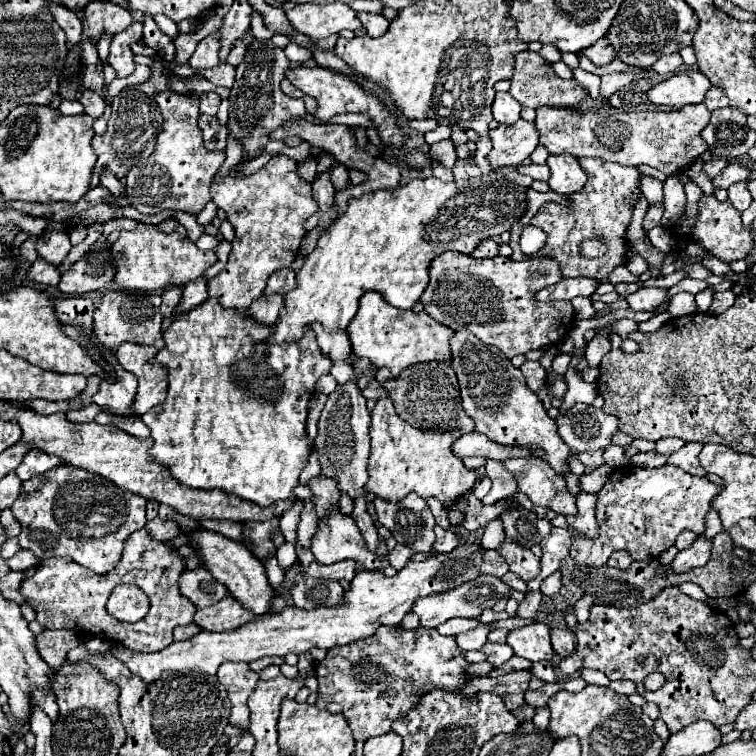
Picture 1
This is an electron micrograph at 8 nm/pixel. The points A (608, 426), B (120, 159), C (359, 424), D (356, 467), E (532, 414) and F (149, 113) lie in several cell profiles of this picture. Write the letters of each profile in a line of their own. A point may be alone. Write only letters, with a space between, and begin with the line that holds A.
A
B F
C D
E

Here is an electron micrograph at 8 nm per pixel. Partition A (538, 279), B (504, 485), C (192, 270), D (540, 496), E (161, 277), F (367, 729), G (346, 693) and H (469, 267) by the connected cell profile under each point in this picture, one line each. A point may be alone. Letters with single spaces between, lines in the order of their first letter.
A H
B
C E
D
F G

